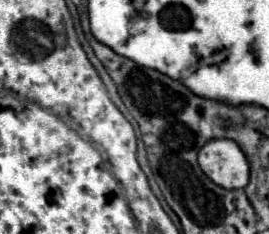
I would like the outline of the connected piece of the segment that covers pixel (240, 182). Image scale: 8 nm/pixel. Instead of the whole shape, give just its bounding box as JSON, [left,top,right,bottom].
[200,139,250,189]

